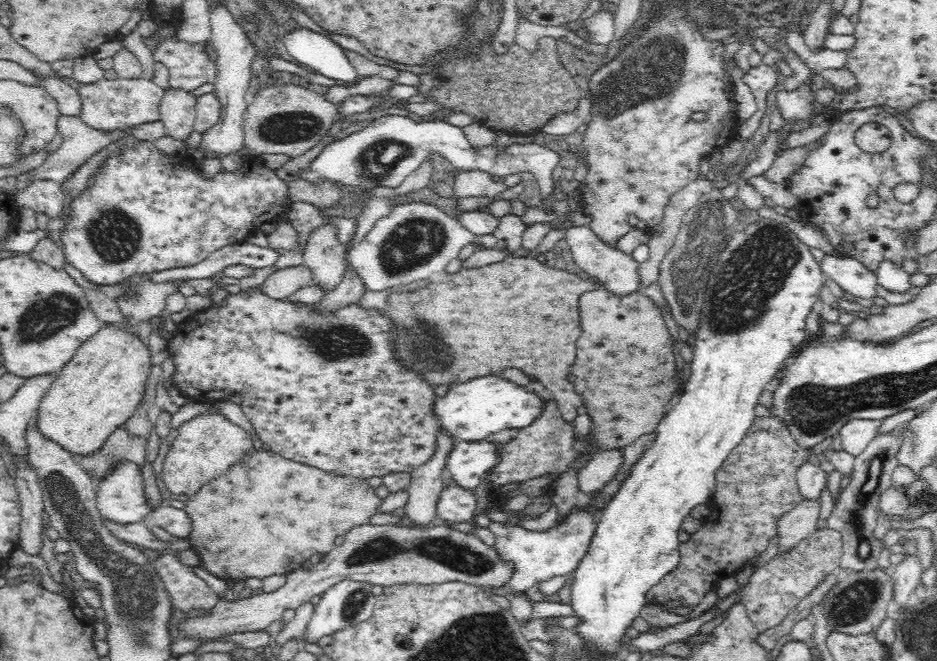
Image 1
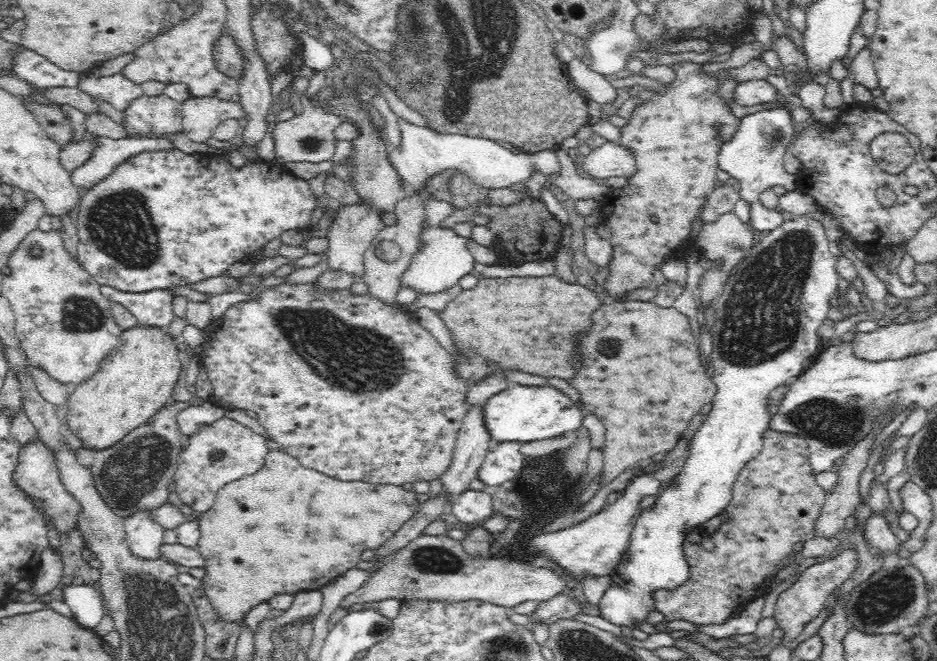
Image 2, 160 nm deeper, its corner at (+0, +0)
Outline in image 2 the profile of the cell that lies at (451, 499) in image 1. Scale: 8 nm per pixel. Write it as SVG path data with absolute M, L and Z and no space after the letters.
M468 488L454 496L450 513L460 522L482 524L493 516L493 512L490 491L478 491Z

